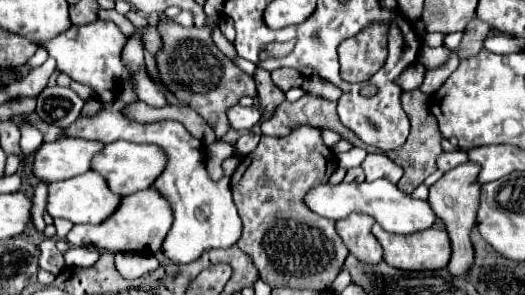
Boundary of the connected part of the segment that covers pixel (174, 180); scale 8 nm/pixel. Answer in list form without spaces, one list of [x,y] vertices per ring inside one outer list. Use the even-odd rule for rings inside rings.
[[[95,20],[83,26],[71,26],[65,34],[59,34],[49,42],[41,42],[39,46],[47,48],[49,56],[57,60],[57,68],[61,72],[81,84],[91,86],[97,98],[103,102],[103,110],[95,118],[79,118],[75,124],[71,124],[65,130],[69,136],[99,140],[103,144],[125,138],[127,142],[151,142],[165,150],[169,162],[165,172],[161,174],[161,178],[155,180],[153,186],[171,202],[175,220],[163,242],[163,252],[169,260],[177,264],[189,264],[209,248],[229,248],[237,244],[237,240],[241,238],[241,218],[233,204],[229,180],[223,178],[219,182],[213,182],[207,176],[203,144],[193,138],[179,122],[163,120],[155,124],[139,124],[121,114],[121,108],[125,104],[137,100],[127,78],[129,72],[121,60],[125,40],[125,34],[113,22]]]

